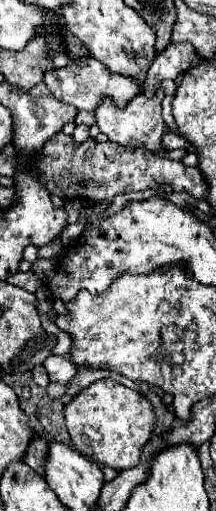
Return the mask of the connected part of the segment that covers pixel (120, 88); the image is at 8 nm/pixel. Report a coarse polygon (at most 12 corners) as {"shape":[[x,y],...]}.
{"shape":[[94,57],[46,71],[58,101],[94,111],[104,97],[124,107],[140,89]]}

